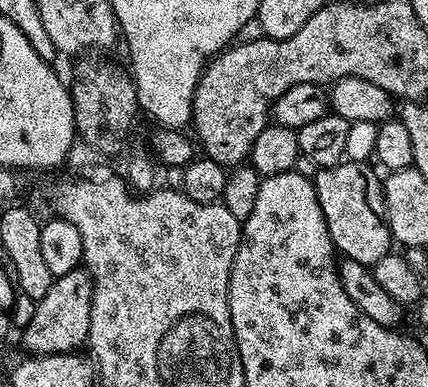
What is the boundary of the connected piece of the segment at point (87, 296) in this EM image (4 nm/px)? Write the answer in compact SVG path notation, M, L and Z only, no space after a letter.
M77 269L53 278L46 297L37 299L34 318L22 328L25 352L32 355L63 355L80 349L88 342L90 333L90 305L92 304L92 277L87 270Z

